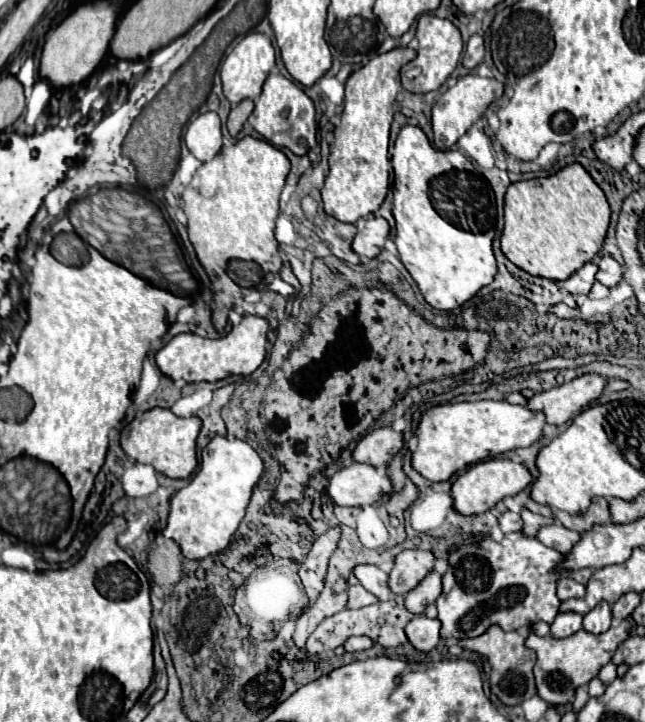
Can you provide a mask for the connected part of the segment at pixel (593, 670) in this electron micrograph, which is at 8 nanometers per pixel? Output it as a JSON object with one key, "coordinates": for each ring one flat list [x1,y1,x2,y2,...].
{"coordinates":[[621,621,621,623,613,625,609,631,599,633,599,635,593,635,593,633,581,629,565,639,555,639,551,635,539,637,531,631,525,645,531,651,535,651,535,657,537,657,535,667,533,667,537,695,551,705,563,705,563,703,571,701,575,697,575,689,589,683,599,673,599,669,611,661,615,649,627,637,629,637,629,623,627,621]]}

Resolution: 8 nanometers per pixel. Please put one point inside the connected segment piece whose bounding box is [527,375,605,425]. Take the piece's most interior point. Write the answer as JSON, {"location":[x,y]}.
{"location":[559,404]}

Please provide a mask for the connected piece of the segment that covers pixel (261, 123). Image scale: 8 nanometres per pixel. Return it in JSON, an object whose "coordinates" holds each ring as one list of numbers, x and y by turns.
{"coordinates":[[271,73,263,85,263,93,255,103,255,109,249,117,251,127,277,147,287,147,295,155,305,155,317,143,317,123,315,123,315,105,291,79,281,73]]}

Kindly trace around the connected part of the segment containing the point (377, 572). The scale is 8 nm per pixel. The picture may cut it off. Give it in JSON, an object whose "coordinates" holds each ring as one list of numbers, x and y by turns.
{"coordinates":[[357,565,353,569,353,575,359,579,359,583,373,593,379,601,389,601,391,591,387,587,387,573,383,569,379,569,377,565]]}

